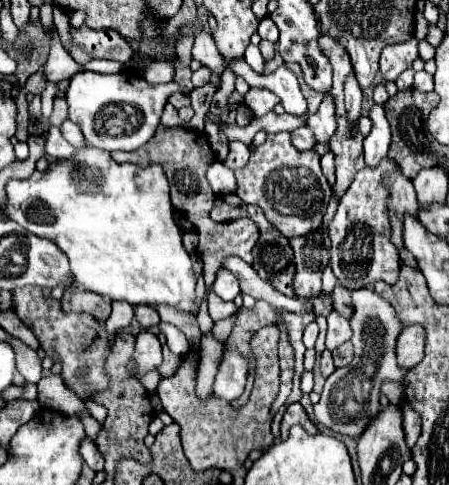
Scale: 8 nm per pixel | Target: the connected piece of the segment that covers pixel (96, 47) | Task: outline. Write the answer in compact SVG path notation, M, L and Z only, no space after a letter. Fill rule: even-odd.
M82 25L80 29L70 31L72 31L72 57L78 65L84 65L90 59L110 59L128 63L136 53L130 47L130 43L112 29L96 31Z

